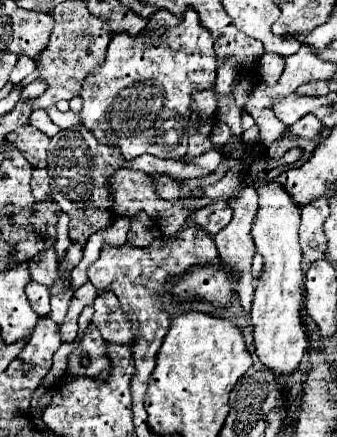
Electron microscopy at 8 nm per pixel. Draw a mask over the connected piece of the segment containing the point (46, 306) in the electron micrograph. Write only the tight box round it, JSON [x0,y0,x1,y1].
[26,280,50,316]

